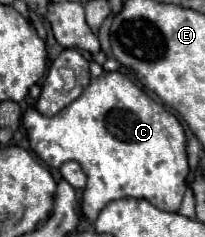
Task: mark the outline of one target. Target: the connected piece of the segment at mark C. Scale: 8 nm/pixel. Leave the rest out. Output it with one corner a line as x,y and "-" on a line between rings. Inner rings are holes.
122,73
92,79
86,91
60,113
46,117
28,107
22,115
30,149
50,167
78,161
88,175
82,211
94,221
106,203
122,197
146,199
162,211
178,211
188,175
186,137
178,119

